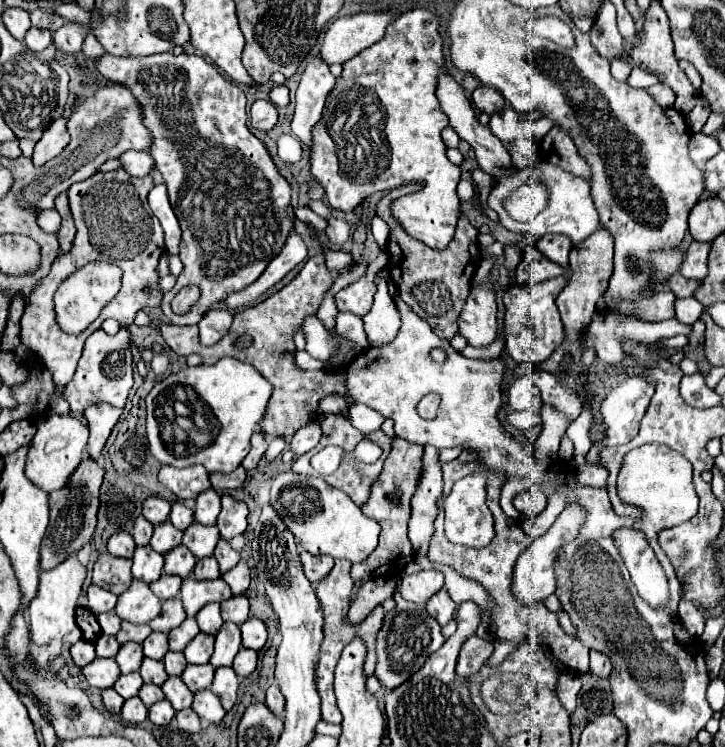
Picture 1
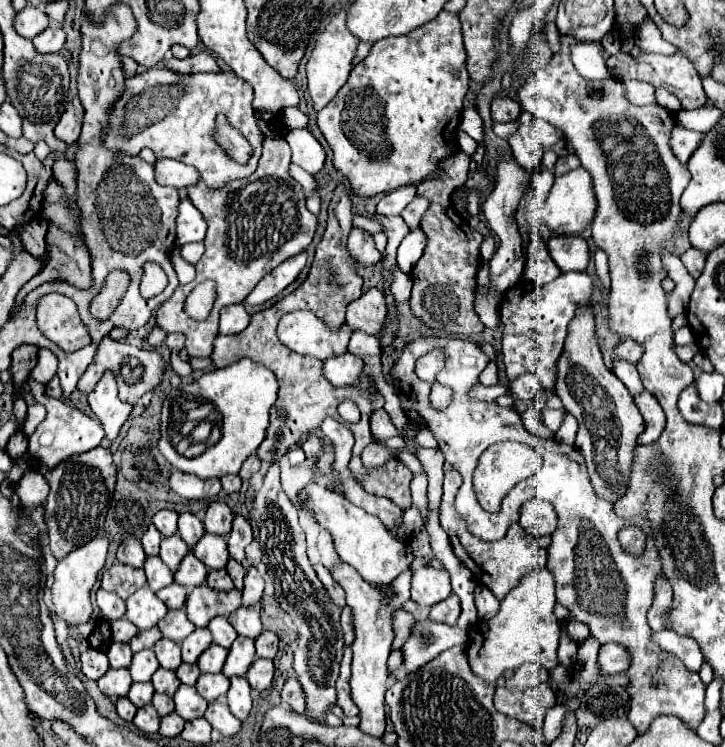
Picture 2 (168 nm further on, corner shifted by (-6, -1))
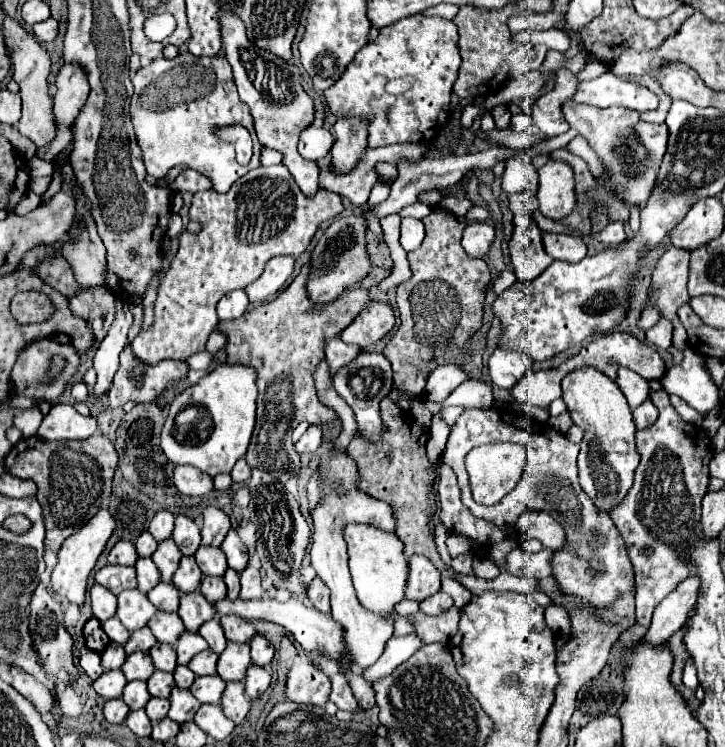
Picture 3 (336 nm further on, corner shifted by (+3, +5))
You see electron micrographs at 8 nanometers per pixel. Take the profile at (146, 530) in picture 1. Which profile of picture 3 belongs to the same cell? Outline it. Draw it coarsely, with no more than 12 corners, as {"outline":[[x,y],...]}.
{"outline":[[144,531],[136,541],[140,557],[152,557],[158,549],[154,537]]}

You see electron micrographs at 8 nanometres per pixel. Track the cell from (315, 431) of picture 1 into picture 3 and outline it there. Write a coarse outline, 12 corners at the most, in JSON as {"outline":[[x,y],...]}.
{"outline":[[322,427],[310,429],[296,443],[298,453],[316,453]]}

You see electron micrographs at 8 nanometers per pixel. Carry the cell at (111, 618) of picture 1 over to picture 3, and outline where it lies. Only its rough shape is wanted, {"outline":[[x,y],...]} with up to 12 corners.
{"outline":[[118,617],[104,621],[106,635],[116,643],[130,639],[128,629]]}

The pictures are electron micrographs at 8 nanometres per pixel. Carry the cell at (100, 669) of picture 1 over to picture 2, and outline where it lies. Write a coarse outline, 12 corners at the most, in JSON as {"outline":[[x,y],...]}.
{"outline":[[113,669],[97,681],[113,701],[125,697],[133,679],[127,669]]}

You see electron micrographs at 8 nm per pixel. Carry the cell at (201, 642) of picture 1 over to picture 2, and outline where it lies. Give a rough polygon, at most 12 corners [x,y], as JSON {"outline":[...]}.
{"outline":[[211,643],[199,655],[201,673],[219,673],[227,649]]}

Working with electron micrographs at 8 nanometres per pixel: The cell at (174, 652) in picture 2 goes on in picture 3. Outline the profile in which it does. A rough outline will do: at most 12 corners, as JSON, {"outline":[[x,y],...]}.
{"outline":[[156,643],[150,649],[156,669],[176,669],[174,647]]}

